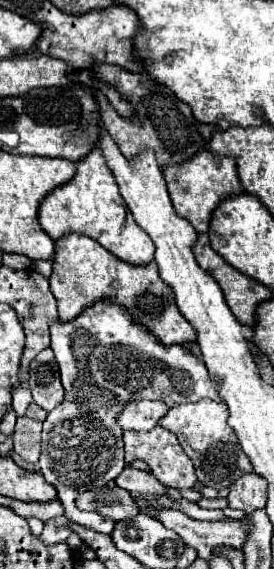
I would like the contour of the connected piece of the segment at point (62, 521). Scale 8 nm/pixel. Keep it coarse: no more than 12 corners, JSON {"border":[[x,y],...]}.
{"border":[[67,517],[45,521],[41,541],[57,545],[67,541]]}

